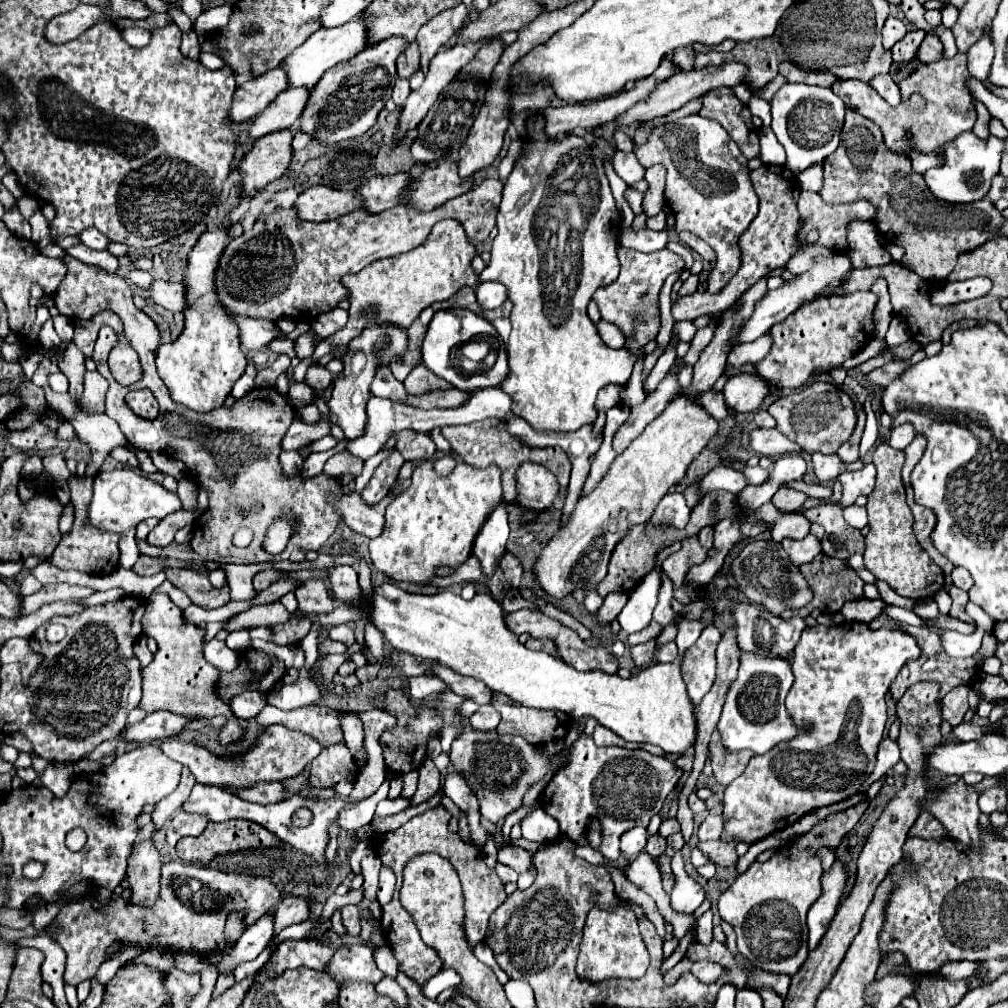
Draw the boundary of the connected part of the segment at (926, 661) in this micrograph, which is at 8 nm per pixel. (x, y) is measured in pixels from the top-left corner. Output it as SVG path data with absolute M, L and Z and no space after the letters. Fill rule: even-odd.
M985 632L983 644L981 644L979 652L975 654L975 658L951 658L951 656L941 648L939 634L927 634L927 636L923 638L923 644L921 644L921 648L923 648L921 658L915 660L915 662L909 662L907 668L905 668L905 672L899 674L897 680L891 684L891 688L889 688L891 698L893 698L893 700L899 700L899 698L905 694L905 690L907 690L909 686L917 684L917 682L937 682L937 684L939 684L939 698L943 698L943 694L947 694L949 690L953 690L953 688L957 688L957 686L961 686L961 684L969 684L969 682L975 678L975 674L981 670L983 662L985 662L989 656L995 654L995 642L997 642L997 640L995 640L993 632ZM973 664L975 664L975 674L973 674Z

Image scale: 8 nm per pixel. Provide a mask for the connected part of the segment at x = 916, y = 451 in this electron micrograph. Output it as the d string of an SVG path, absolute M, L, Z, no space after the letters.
M923 436L915 438L915 440L903 450L903 452L905 452L905 462L903 462L903 468L901 468L901 476L903 476L905 488L909 486L909 474L911 474L913 466L915 466L915 462L923 456L923 454L921 454L923 450L925 450L925 438L923 438Z

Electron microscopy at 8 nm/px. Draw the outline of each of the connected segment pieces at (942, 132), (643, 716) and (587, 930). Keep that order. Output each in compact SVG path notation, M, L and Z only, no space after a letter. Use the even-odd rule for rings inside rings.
M955 54L949 60L937 60L925 66L919 66L909 78L899 82L903 100L897 108L891 108L871 86L865 86L857 80L837 80L829 72L815 72L815 70L803 70L791 62L779 64L779 74L787 78L787 82L803 82L803 84L815 84L815 86L829 86L835 94L841 96L845 106L853 108L861 116L873 120L881 130L885 144L891 150L909 154L909 148L915 146L921 152L929 152L937 146L947 144L947 140L953 140L957 134L967 132L975 124L975 104L973 94L967 86L967 80L971 80L971 74L967 72L967 54ZM919 92L925 98L923 110L913 110L907 106L909 94ZM911 134L911 140L907 138Z
M383 584L369 598L371 622L385 634L385 638L393 644L395 650L409 652L419 658L437 660L443 666L449 666L453 672L461 676L471 676L481 680L489 690L501 692L523 706L533 708L549 708L561 710L573 718L595 718L601 726L611 728L617 736L627 742L649 742L657 744L671 754L679 754L683 750L693 748L695 742L695 718L693 706L687 696L685 682L681 678L681 656L669 664L655 664L641 670L637 676L621 678L619 674L605 672L577 672L573 666L557 660L547 652L527 650L513 632L503 626L501 604L491 594L475 594L473 600L463 600L453 592L437 592L437 594L407 594L393 584Z
M619 900L619 908L615 912L605 912L595 906L589 912L583 928L577 974L595 982L609 978L641 978L647 972L647 966L649 954L639 934L637 916L623 906L623 900Z

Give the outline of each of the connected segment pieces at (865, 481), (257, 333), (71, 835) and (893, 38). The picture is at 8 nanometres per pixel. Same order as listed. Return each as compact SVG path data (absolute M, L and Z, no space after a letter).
M867 462L861 470L855 472L843 472L839 476L841 484L843 484L843 496L837 502L841 508L847 508L851 504L855 504L857 496L865 494L869 496L873 486L875 486L875 466L871 462Z
M233 314L233 318L239 324L239 340L245 350L253 350L253 352L263 350L269 342L279 338L275 322L255 320L249 316L239 316L239 314Z
M75 828L68 832L66 836L66 845L71 851L79 851L81 850L86 843L86 833L81 828Z
M889 16L887 22L885 22L885 26L883 26L883 48L891 50L893 44L899 42L905 34L907 34L907 30L905 30L903 20Z

